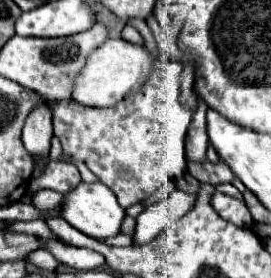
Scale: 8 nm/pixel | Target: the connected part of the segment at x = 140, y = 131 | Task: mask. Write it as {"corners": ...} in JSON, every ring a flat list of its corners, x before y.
{"corners":[[155,60,155,66,145,86,111,108,87,108,87,106,79,106,73,100,61,100,53,104,53,128,55,128,55,136,63,144,63,150,75,160,83,160,87,168,107,188,113,190,119,206,125,206,125,210,149,198,157,188,165,184,165,180,177,180,187,170,185,136,193,118,193,112,189,112,185,106,179,104,179,92,181,92,179,74,181,74,179,64,163,64]]}

